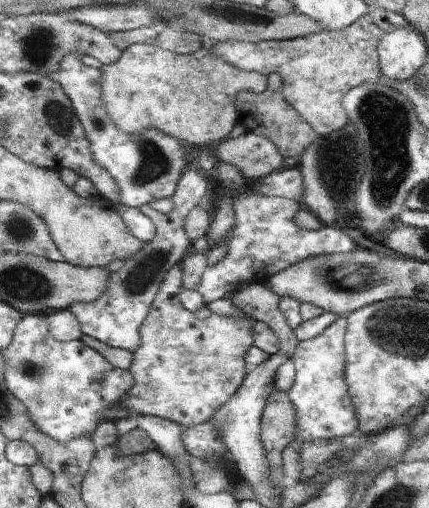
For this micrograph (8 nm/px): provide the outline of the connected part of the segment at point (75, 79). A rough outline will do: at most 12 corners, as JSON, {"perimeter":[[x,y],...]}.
{"perimeter":[[73,53],[55,72],[94,159],[138,208],[172,198],[183,144],[123,132],[103,100],[103,74]]}

